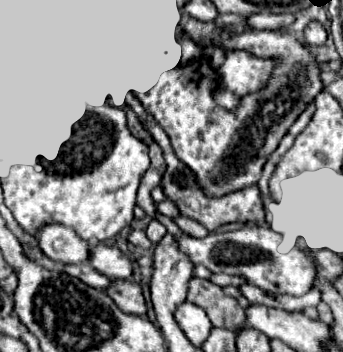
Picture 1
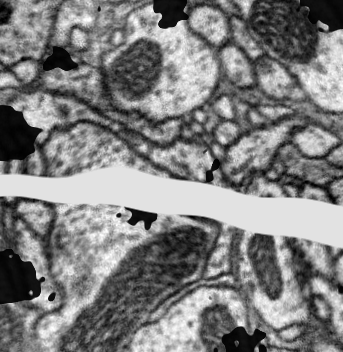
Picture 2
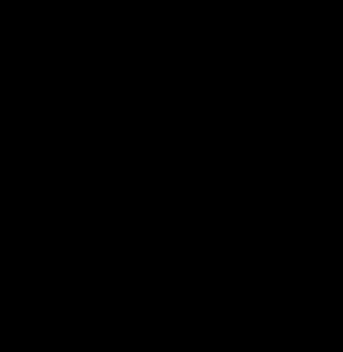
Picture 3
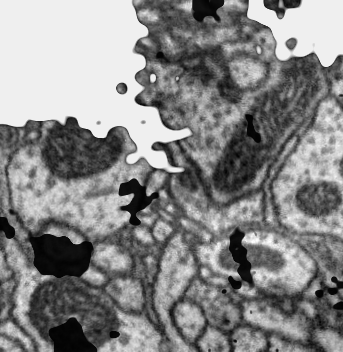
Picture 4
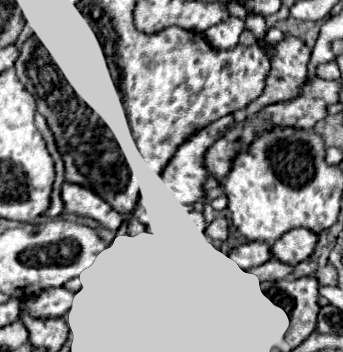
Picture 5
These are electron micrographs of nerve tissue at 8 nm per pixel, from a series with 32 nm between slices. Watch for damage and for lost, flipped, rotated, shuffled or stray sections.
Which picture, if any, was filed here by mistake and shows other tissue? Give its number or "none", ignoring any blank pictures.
none

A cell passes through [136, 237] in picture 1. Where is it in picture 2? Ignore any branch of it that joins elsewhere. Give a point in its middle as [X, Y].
[224, 105]

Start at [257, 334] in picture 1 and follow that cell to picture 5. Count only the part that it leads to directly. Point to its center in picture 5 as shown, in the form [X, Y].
[51, 334]

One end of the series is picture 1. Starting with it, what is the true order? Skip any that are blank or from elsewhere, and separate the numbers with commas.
1, 4, 2, 5

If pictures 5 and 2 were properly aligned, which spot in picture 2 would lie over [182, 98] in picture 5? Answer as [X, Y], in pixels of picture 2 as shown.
[103, 213]

